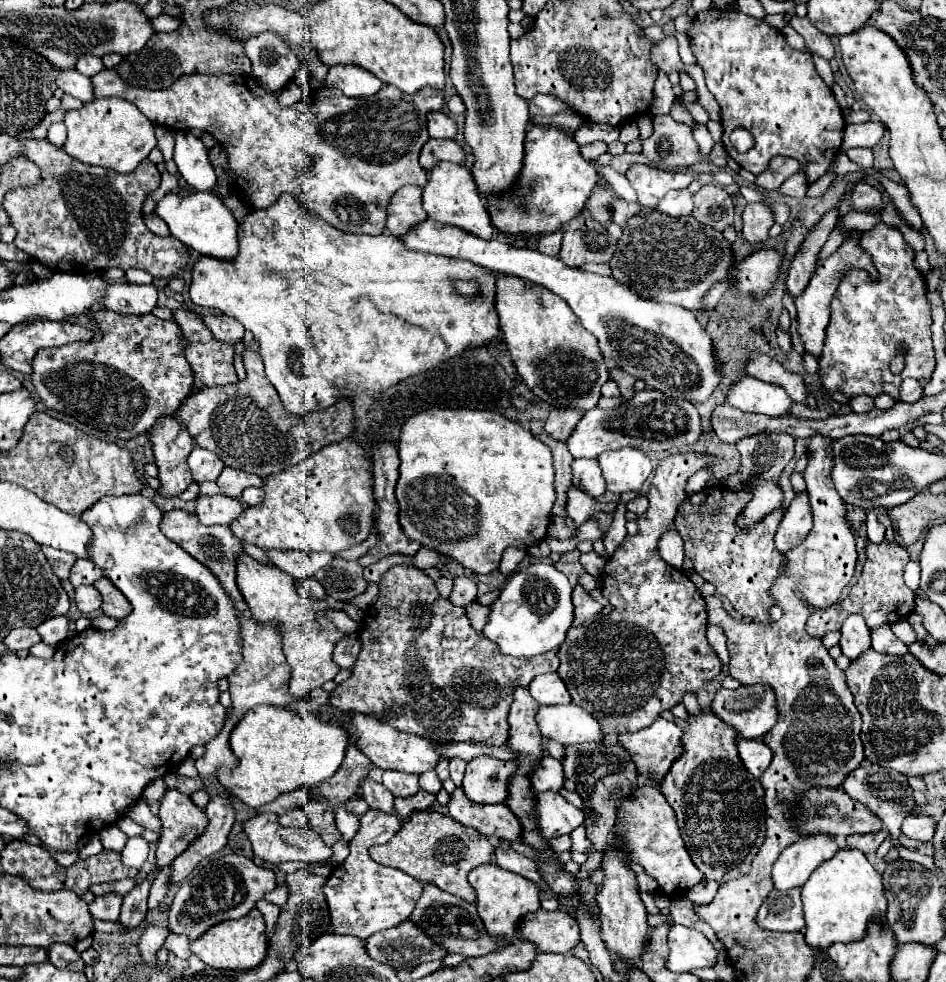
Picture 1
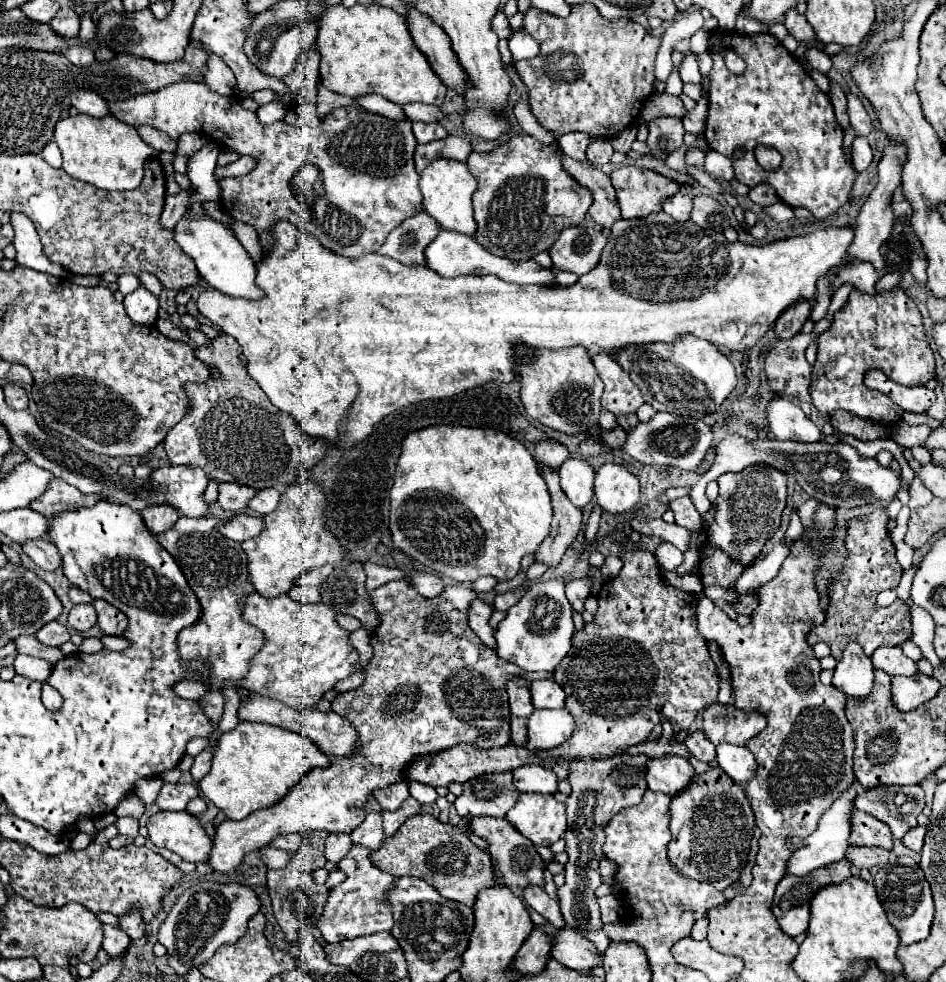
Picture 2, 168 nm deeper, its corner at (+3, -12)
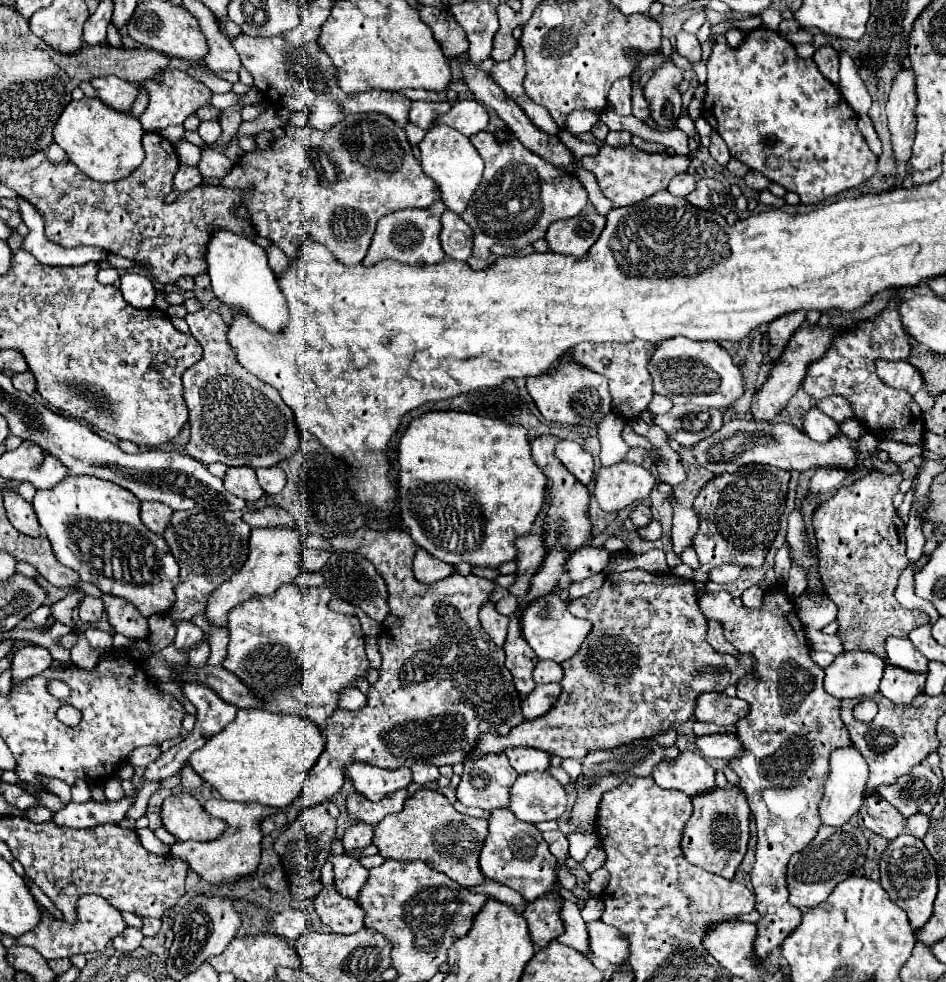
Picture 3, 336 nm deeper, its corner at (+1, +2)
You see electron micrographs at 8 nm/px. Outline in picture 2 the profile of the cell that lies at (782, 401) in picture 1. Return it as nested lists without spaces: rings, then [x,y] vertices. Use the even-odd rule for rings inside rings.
[[[773,398],[767,406],[767,420],[771,436],[779,440],[795,440],[795,442],[819,442],[821,430],[805,416],[805,412],[783,398]]]

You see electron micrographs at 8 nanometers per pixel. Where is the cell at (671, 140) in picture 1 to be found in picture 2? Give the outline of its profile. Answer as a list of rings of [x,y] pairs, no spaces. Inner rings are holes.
[[[659,116],[651,122],[647,122],[649,138],[647,144],[657,160],[665,160],[667,154],[677,150],[683,144],[683,124],[679,118],[671,116]]]

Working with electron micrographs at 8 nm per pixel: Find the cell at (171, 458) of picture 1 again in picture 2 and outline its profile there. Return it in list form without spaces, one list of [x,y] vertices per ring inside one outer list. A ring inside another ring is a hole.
[[[163,504],[163,506],[149,506],[149,508],[141,510],[141,516],[143,516],[147,530],[157,536],[157,534],[169,530],[177,522],[179,512],[175,508],[169,508]]]

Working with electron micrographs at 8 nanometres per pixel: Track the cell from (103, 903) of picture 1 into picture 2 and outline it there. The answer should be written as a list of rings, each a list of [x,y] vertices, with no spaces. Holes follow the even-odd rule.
[[[105,926],[105,938],[103,938],[103,950],[111,956],[117,958],[127,952],[131,944],[131,938],[119,928],[119,926]]]

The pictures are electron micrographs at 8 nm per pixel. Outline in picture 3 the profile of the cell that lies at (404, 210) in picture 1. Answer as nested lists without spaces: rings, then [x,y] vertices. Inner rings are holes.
[[[437,200],[427,208],[407,208],[407,210],[399,210],[399,212],[383,216],[377,222],[377,230],[375,230],[373,240],[371,240],[369,252],[363,258],[365,264],[375,264],[381,258],[395,258],[395,260],[405,262],[405,264],[441,262],[445,258],[445,254],[439,246],[439,230],[441,230],[443,210],[447,210],[447,208],[443,206],[441,200]]]

